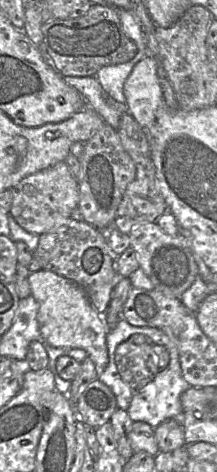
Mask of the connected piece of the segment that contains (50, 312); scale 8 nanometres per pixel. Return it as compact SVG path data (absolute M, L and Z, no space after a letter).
M44 269L30 273L28 282L31 296L39 304L41 340L56 348L85 350L95 364L97 375L103 373L109 362L106 344L109 327L91 304L84 289L71 280Z

